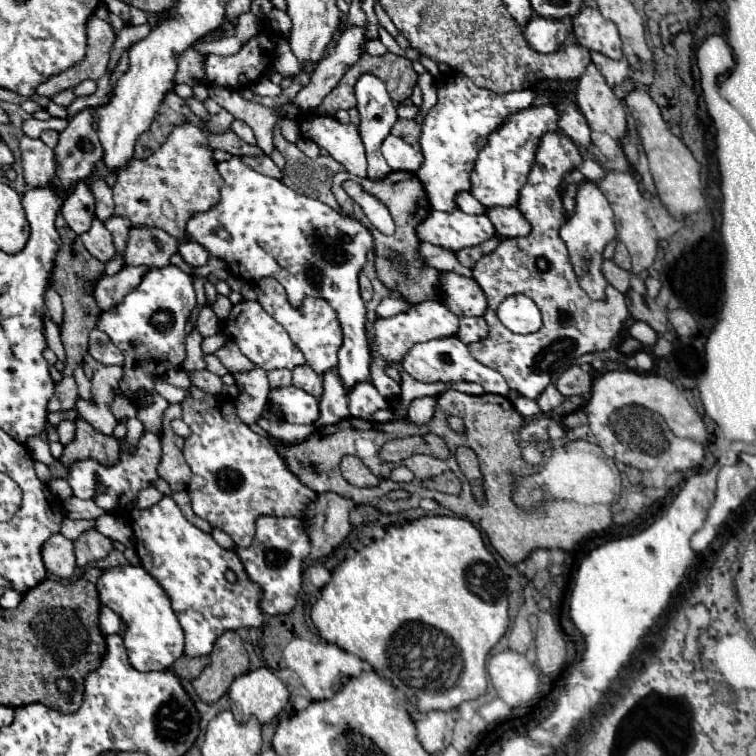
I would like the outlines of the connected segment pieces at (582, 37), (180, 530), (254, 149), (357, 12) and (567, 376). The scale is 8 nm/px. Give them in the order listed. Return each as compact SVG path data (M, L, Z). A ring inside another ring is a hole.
M581 8L573 18L573 32L577 44L585 46L591 52L605 54L613 60L621 58L621 38L617 26L605 20L595 8Z
M169 496L147 510L133 510L131 528L135 532L135 548L143 568L165 588L173 602L173 610L185 630L187 656L209 656L215 640L225 630L263 626L261 588L257 582L249 580L239 556L233 550L221 548L211 534L205 534L187 522ZM227 568L239 576L235 584L225 580Z
M231 130L211 136L209 146L215 150L225 150L229 154L237 154L237 156L263 156L265 154L259 146L251 146L251 144L239 140L235 134L231 134Z
M351 4L351 12L343 24L343 28L351 28L351 26L365 26L367 24L367 16L361 8L361 4Z
M571 366L557 378L555 386L563 396L585 396L591 392L591 384L593 384L591 374L587 374L579 366Z

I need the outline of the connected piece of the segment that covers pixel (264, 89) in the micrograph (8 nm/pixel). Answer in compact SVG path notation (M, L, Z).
M261 78L259 82L255 82L255 94L259 96L277 96L281 92L281 88L277 84L273 84L271 80Z

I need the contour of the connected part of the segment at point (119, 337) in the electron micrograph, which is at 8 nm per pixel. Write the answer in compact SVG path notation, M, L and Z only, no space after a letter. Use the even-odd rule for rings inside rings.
M169 264L165 268L151 268L143 276L143 282L133 292L129 292L123 302L101 312L97 328L105 332L125 356L119 388L123 396L135 396L137 408L147 408L153 404L155 378L163 378L169 370L183 366L187 358L185 324L193 308L195 290L191 276ZM139 390L145 394L139 394Z

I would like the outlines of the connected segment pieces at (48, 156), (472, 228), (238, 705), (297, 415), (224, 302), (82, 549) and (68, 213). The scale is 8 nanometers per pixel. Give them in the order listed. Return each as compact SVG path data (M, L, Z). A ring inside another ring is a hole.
M29 136L21 138L19 148L25 184L29 188L47 186L55 176L55 152L41 140L33 140Z
M433 210L417 226L417 234L421 242L431 242L449 250L461 250L493 238L495 228L485 214L469 216L461 210L453 212Z
M263 666L235 678L229 688L229 698L233 714L253 714L261 724L267 724L285 708L289 690L269 668Z
M295 386L269 392L269 402L283 408L283 418L289 424L313 424L319 420L319 398Z
M217 296L217 302L213 304L213 310L215 310L215 314L217 314L223 322L227 320L231 308L233 308L233 304L229 302L229 298L225 298L225 296Z
M87 530L83 532L75 542L75 556L77 556L77 566L85 566L89 562L97 562L105 558L113 550L113 542L99 534L97 530Z
M79 182L75 192L63 202L61 214L75 234L87 232L95 218L95 196L91 192L91 186Z

